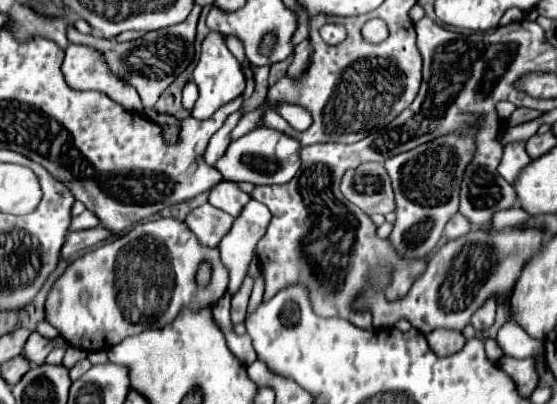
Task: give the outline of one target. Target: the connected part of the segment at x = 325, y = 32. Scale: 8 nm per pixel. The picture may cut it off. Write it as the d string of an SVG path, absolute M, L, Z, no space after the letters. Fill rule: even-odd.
M326 25L321 28L320 33L328 45L337 45L346 37L346 29L342 25Z

